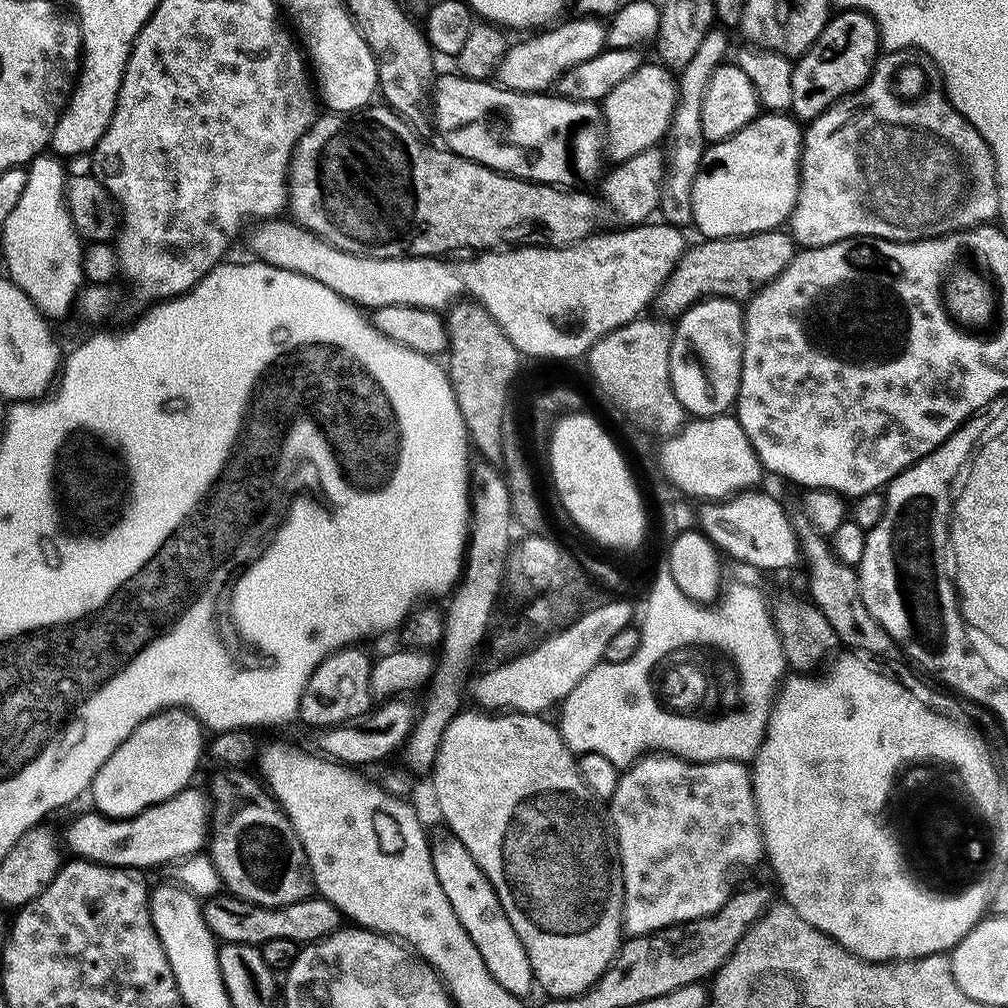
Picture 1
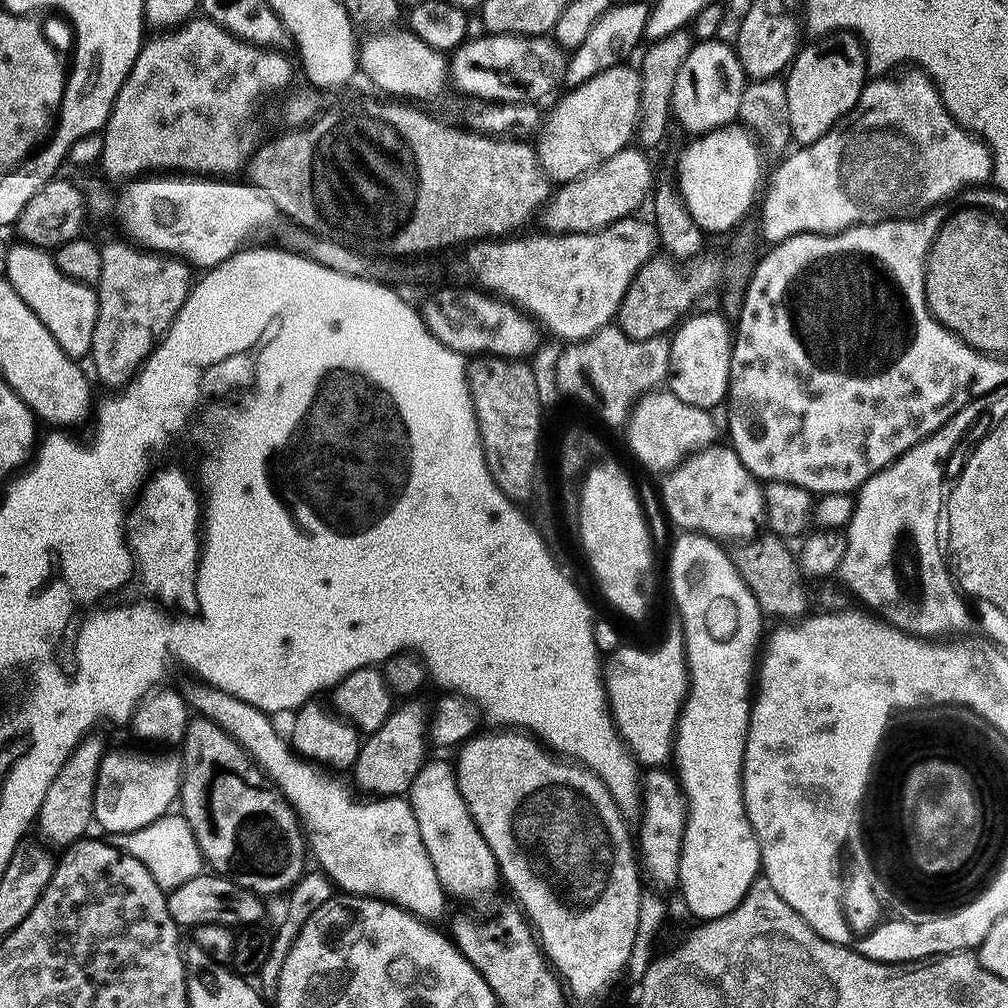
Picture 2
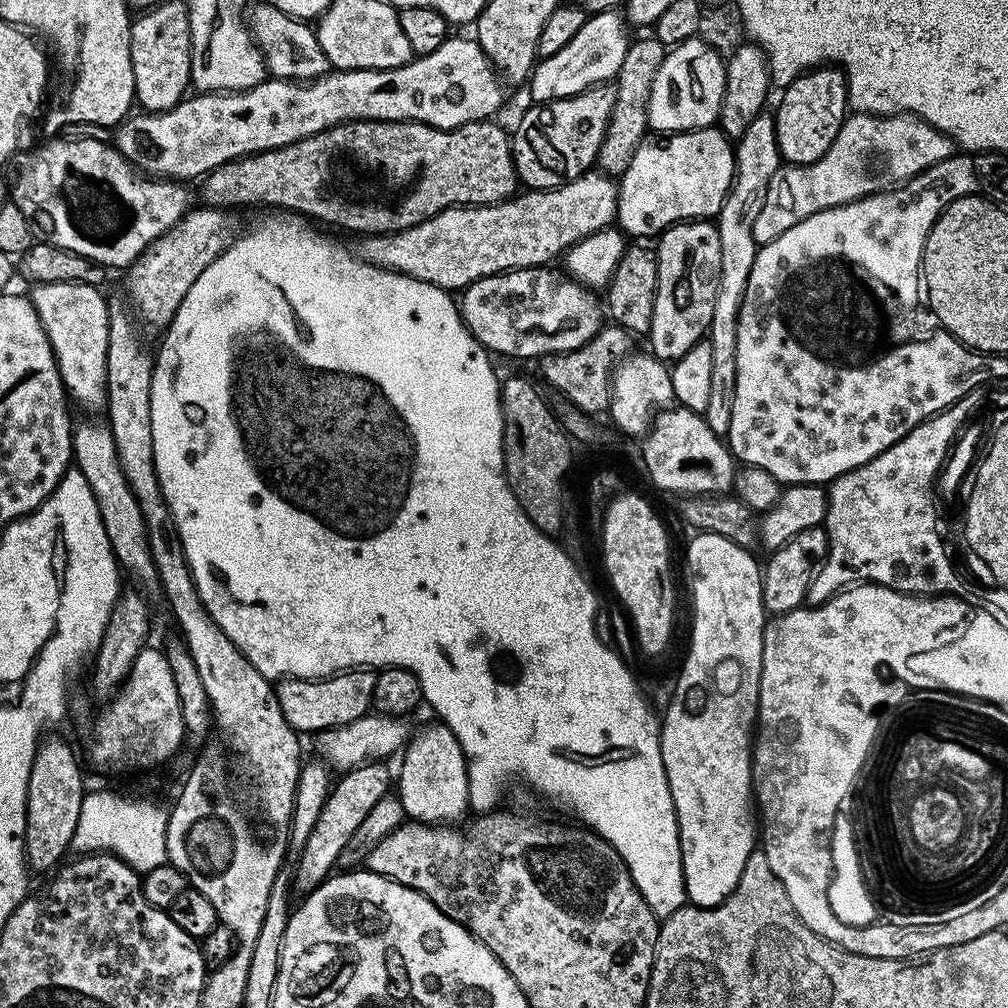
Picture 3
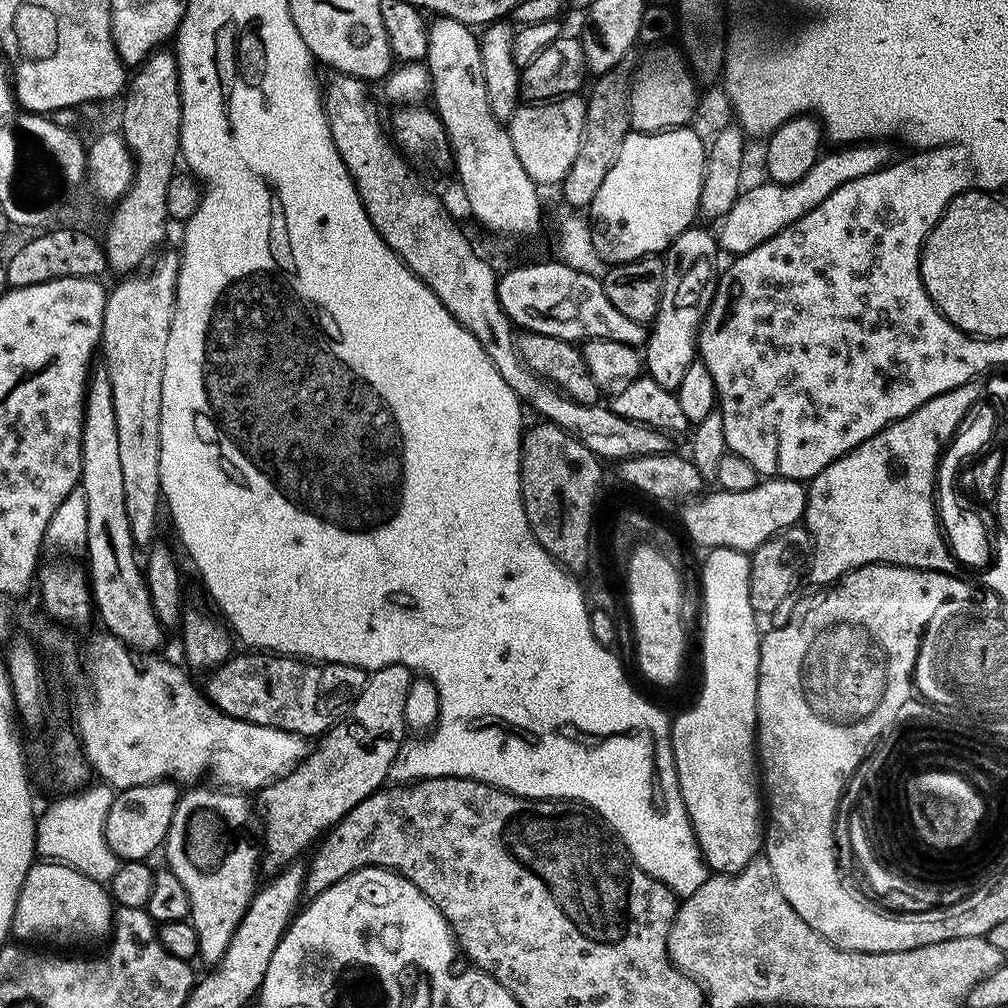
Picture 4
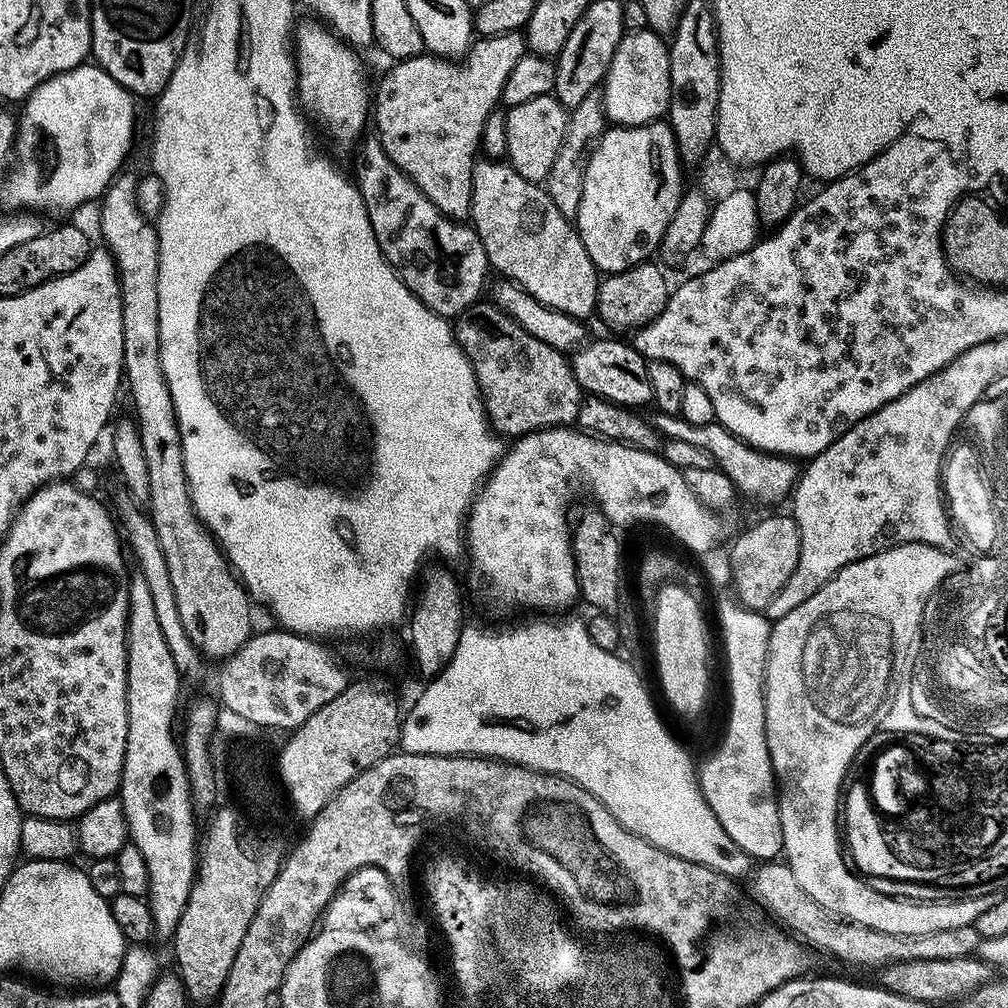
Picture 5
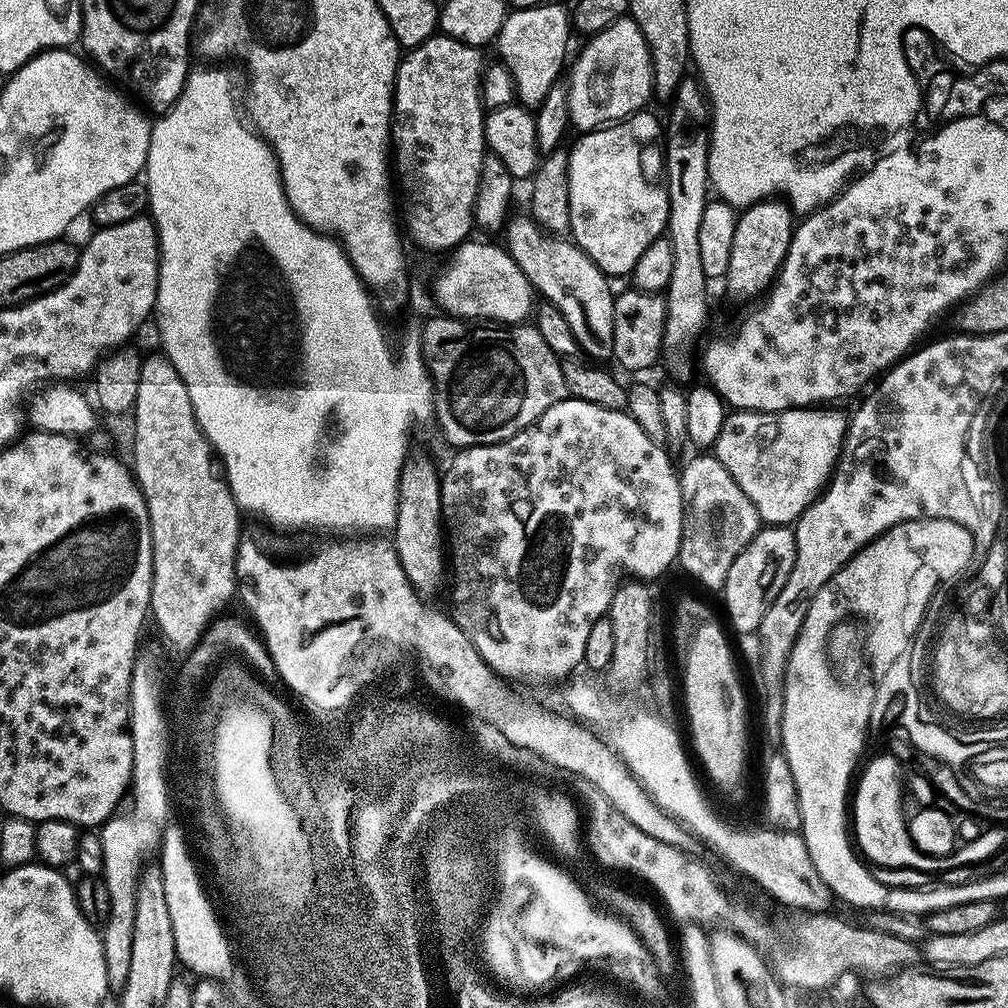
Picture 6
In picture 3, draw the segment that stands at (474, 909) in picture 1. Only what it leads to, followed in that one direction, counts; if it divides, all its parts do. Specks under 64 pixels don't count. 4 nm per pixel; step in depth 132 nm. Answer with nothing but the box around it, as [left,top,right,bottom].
[400,722,469,826]

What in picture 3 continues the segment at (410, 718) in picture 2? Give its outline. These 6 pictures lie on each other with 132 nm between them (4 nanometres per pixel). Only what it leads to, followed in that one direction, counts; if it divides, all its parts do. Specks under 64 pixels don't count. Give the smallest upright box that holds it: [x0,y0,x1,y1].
[294,762,389,894]

